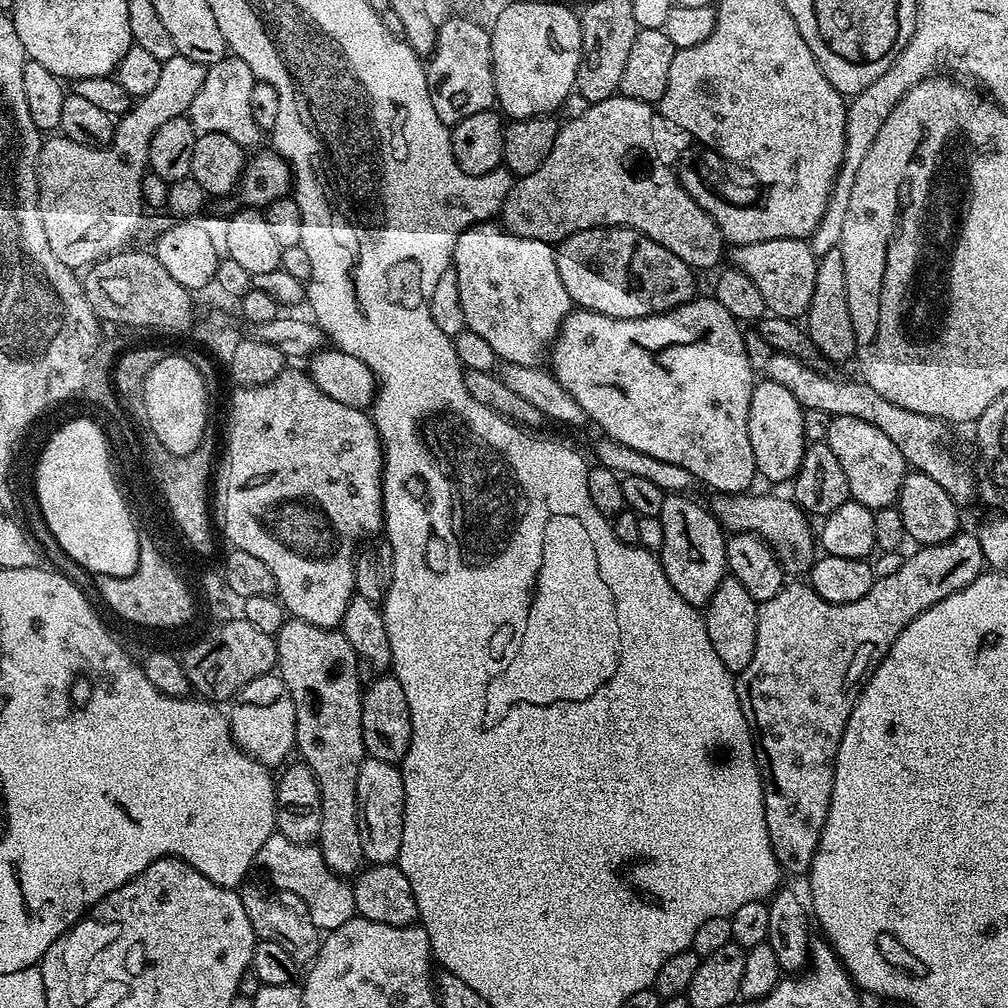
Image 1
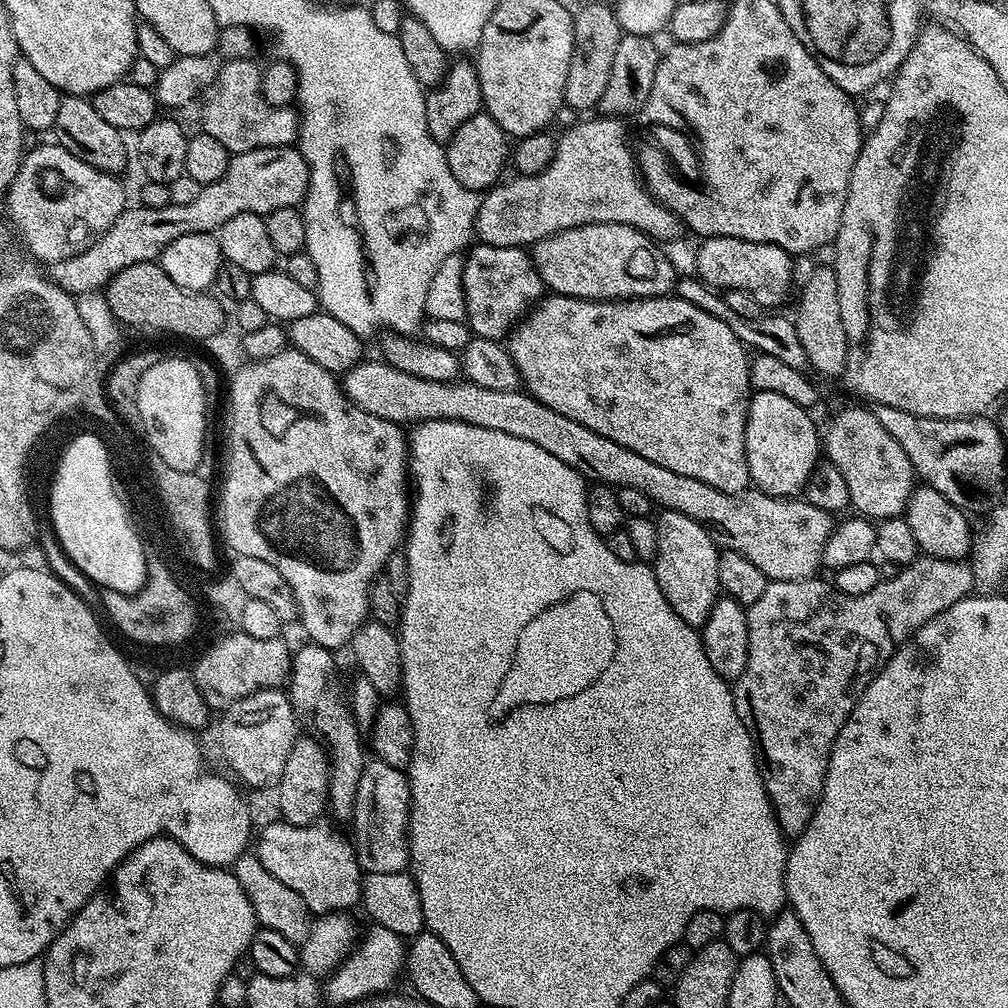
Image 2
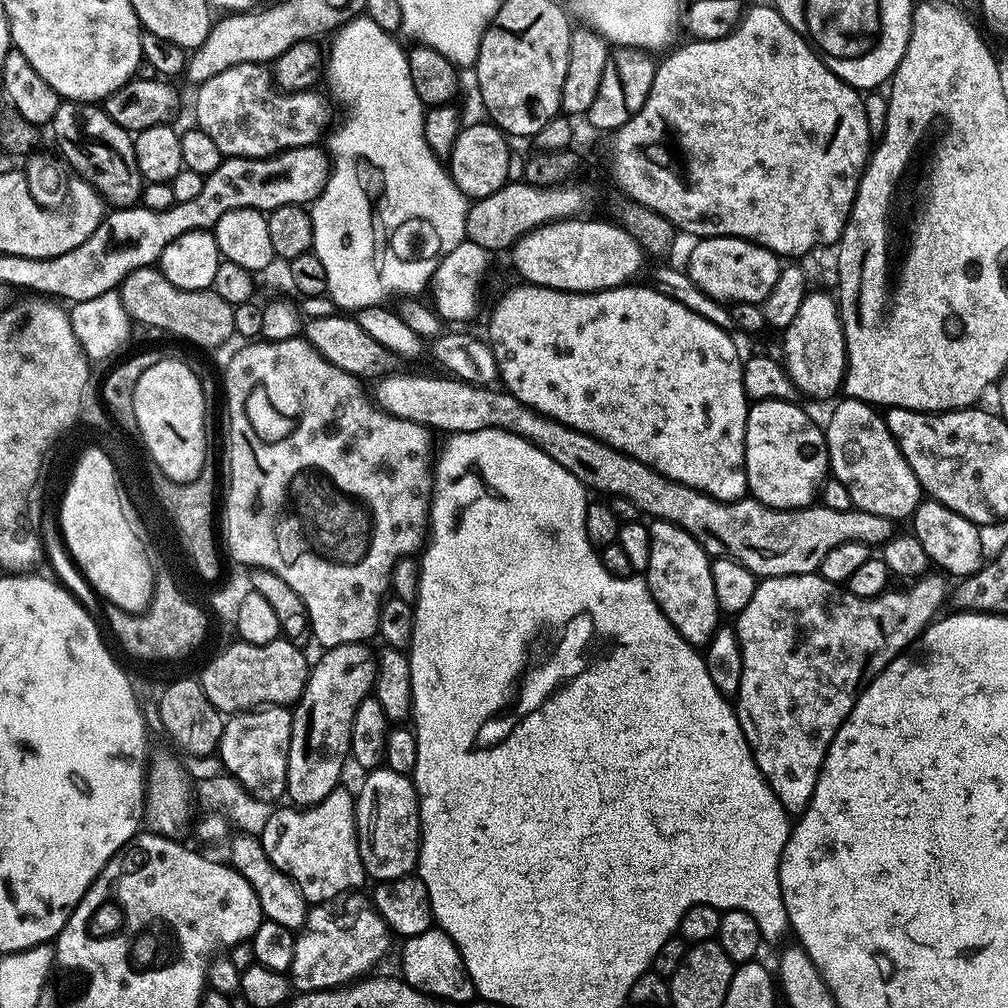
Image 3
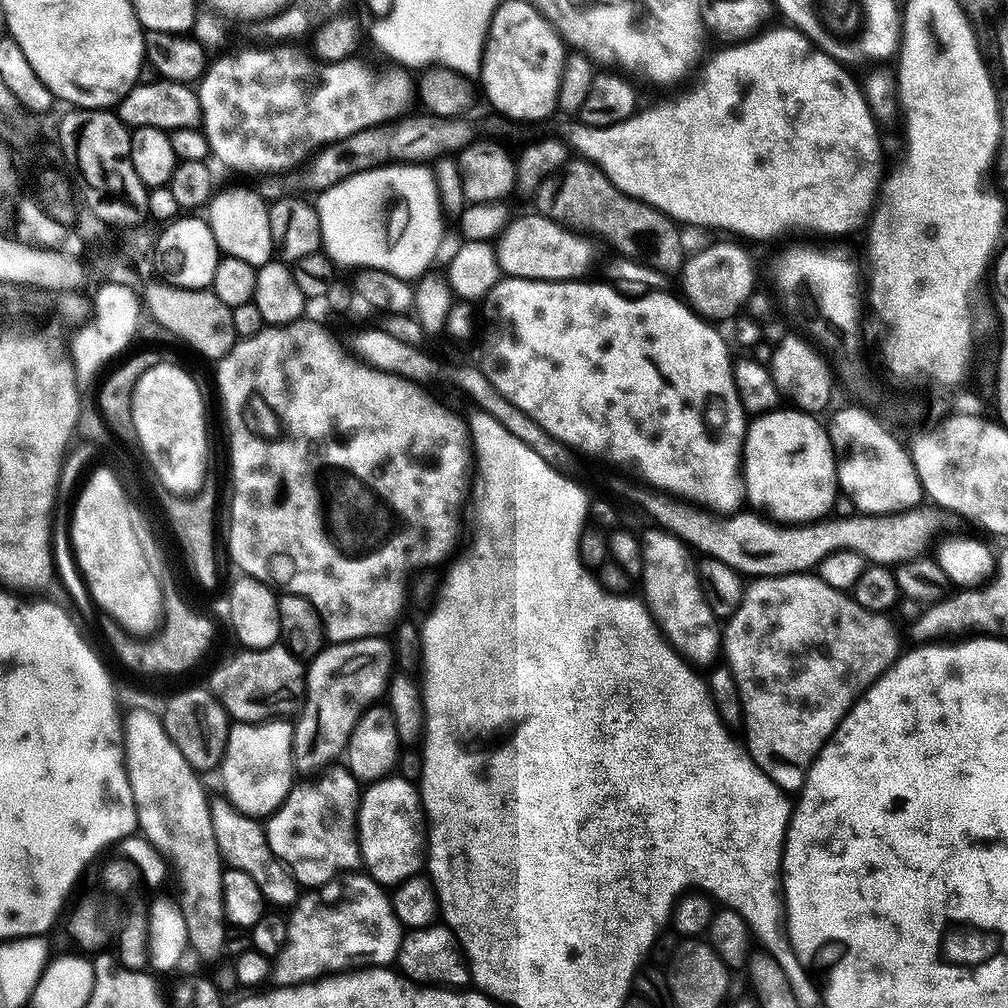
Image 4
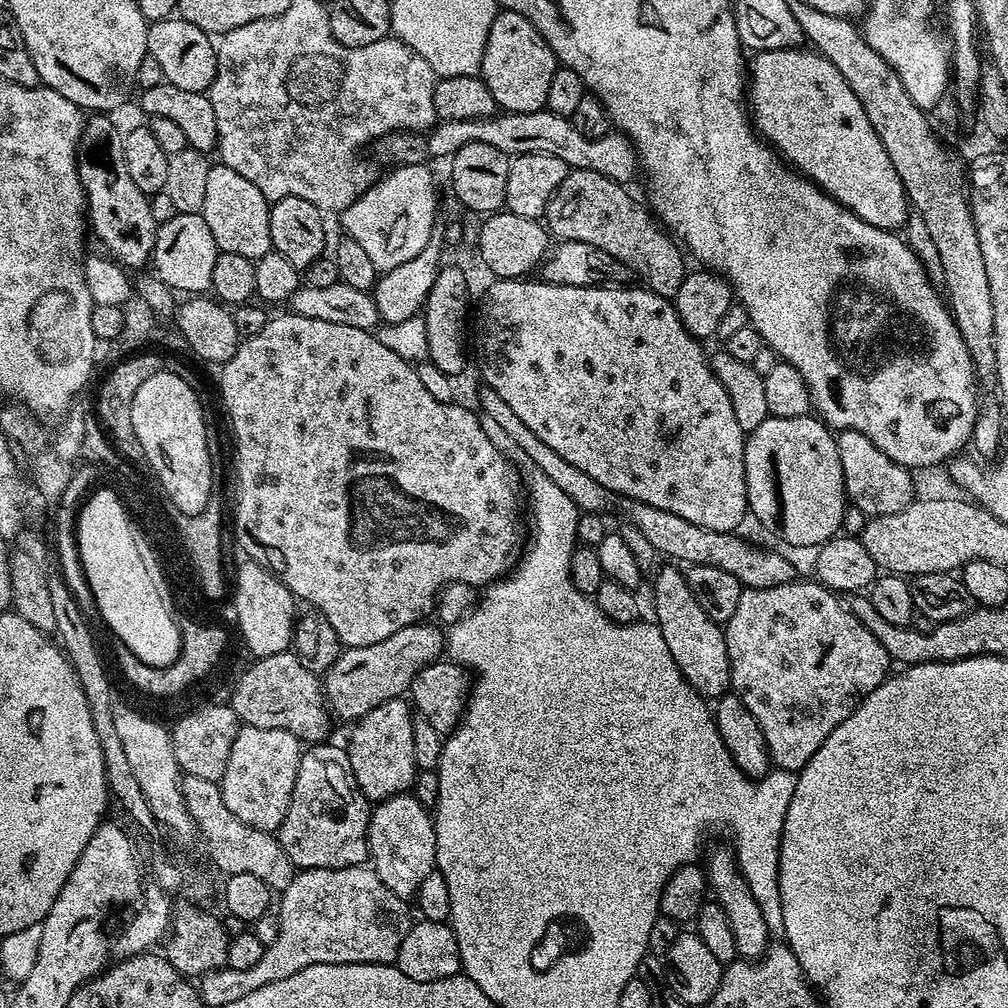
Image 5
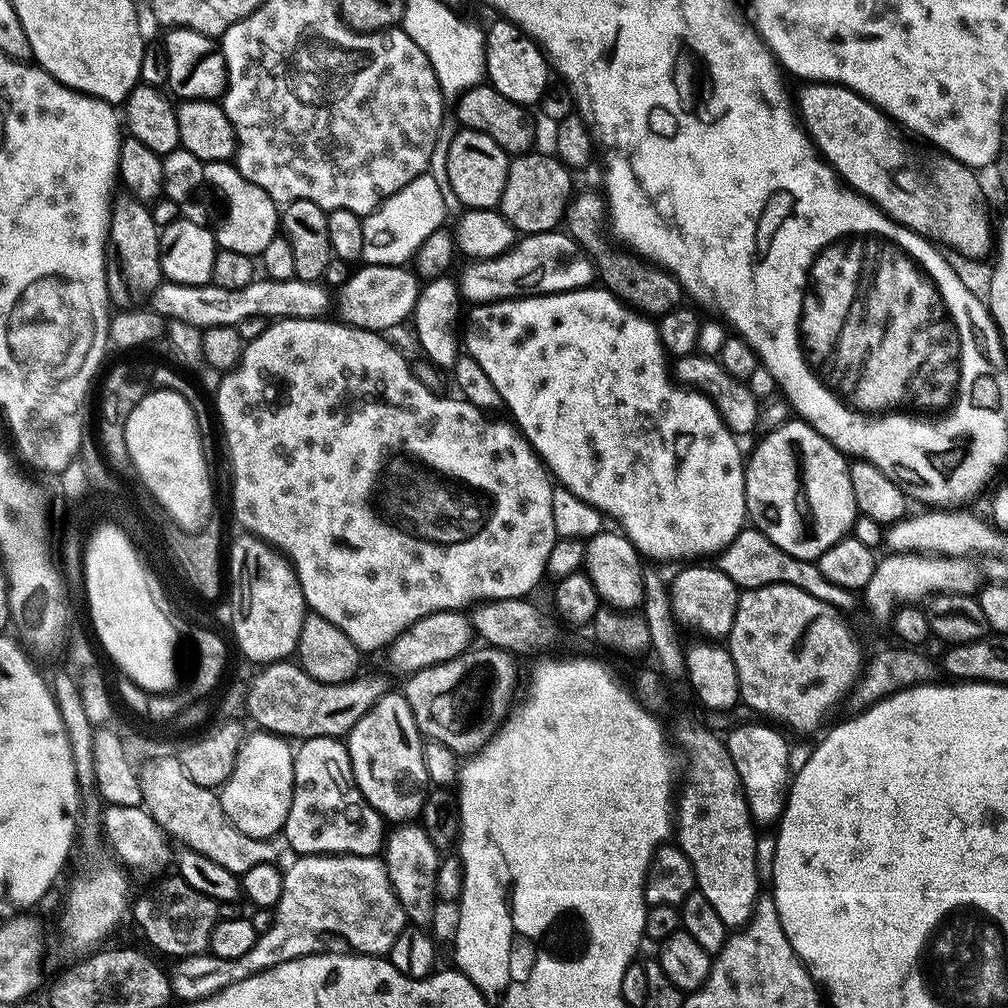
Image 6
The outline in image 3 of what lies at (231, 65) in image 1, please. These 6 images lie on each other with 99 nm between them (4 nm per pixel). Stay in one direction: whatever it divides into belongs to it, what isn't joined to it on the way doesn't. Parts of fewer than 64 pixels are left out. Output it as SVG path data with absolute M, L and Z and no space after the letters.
M239 64L230 66L230 70L222 70L222 74L214 74L205 84L199 85L196 91L195 123L218 145L218 150L225 157L277 156L287 148L301 148L307 144L316 144L319 136L325 135L324 127L328 124L328 108L324 104L304 104L304 96L285 94L277 88L272 73L263 64Z

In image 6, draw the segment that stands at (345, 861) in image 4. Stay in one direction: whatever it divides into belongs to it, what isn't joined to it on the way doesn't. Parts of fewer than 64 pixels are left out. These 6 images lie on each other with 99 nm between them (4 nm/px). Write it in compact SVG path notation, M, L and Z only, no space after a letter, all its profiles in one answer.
M335 736L301 740L292 761L294 790L282 840L293 848L293 853L296 856L376 856L385 845L386 821L366 802L354 778L347 743Z

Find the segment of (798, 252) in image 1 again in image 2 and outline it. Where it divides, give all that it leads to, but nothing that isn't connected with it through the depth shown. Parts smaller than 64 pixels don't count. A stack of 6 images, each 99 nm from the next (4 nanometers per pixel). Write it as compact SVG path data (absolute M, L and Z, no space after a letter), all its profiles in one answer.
M710 236L699 241L695 275L717 290L746 290L758 298L761 309L776 310L792 288L793 257L773 244L746 242L742 238Z

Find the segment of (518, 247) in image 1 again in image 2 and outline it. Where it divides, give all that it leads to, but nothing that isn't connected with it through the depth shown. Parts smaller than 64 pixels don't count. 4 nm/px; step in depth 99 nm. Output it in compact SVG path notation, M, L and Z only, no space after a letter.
M476 242L467 249L463 262L465 314L471 335L482 340L503 341L546 292L531 255L524 248Z

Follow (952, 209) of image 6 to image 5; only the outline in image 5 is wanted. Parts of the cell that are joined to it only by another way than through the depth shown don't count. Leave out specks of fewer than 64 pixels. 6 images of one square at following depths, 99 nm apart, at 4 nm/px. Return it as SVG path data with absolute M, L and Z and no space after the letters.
M797 46L755 53L756 61L750 64L746 96L750 101L750 119L757 133L765 141L771 142L775 151L793 169L806 174L813 184L833 196L843 208L849 208L858 218L870 222L870 226L900 230L910 213L908 196L884 145L866 118L862 103L858 102L857 95L836 66L819 52L804 50Z

